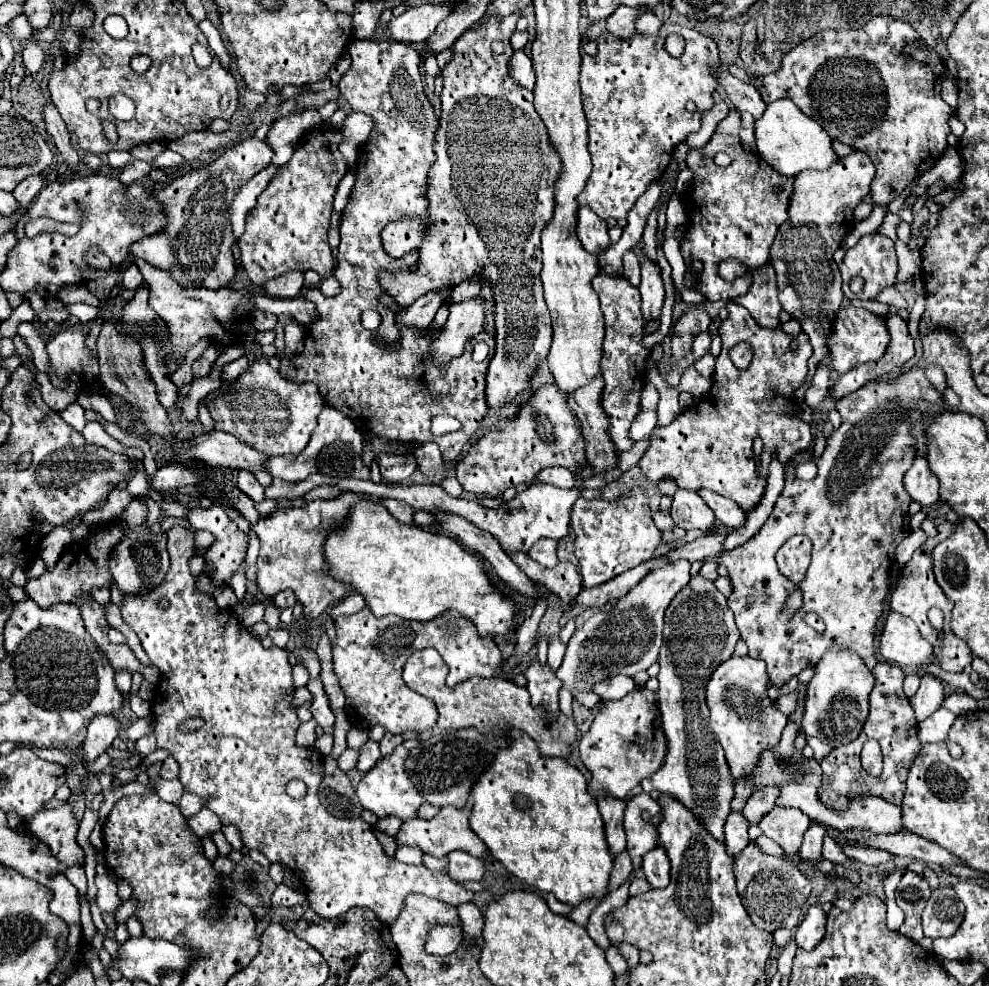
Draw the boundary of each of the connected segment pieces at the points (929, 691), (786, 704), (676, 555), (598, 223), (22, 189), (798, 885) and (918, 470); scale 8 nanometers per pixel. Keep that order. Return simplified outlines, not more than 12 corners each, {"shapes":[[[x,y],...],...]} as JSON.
{"shapes":[[[921,677],[909,699],[917,721],[927,719],[945,699],[935,677]],[[797,693],[781,695],[779,711],[787,717],[795,711]],[[727,527],[669,551],[673,559],[701,561],[721,553]],[[589,207],[577,213],[577,235],[585,251],[605,251],[609,227]],[[45,173],[31,175],[15,187],[21,207],[33,203],[47,183]],[[749,843],[733,863],[759,929],[795,929],[811,879]],[[915,457],[903,483],[921,507],[939,497],[939,479],[927,457]]]}

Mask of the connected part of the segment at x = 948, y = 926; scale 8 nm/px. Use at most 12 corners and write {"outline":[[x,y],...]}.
{"outline":[[945,885],[923,911],[925,937],[951,937],[963,921],[963,903]]}

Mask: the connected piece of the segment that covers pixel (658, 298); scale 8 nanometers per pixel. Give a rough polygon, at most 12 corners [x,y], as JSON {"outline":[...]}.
{"outline":[[641,261],[643,319],[657,321],[665,289],[661,269]]}

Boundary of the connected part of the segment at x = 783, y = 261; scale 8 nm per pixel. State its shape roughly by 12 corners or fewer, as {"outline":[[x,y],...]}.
{"outline":[[861,151],[795,175],[771,245],[779,301],[829,355],[843,301],[833,253],[875,167]]}

